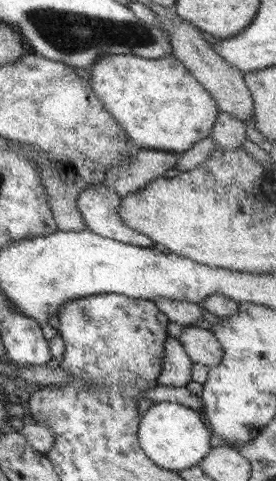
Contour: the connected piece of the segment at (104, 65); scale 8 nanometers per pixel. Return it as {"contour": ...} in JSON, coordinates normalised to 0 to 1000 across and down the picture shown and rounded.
{"contour":[[[377,114],[322,148],[330,185],[496,308],[659,320],[761,285],[797,233],[786,212],[627,114],[554,125]]]}

